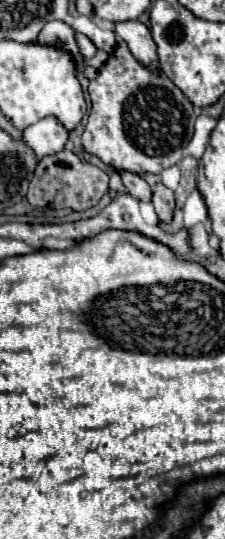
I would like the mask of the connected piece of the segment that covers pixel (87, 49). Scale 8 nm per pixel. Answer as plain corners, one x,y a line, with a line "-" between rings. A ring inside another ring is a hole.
76,33
76,41
78,41
78,47
80,47
82,57
84,57
86,61
90,61
90,59
96,55
96,47
94,47
94,43
92,43
88,37
80,35
80,33

